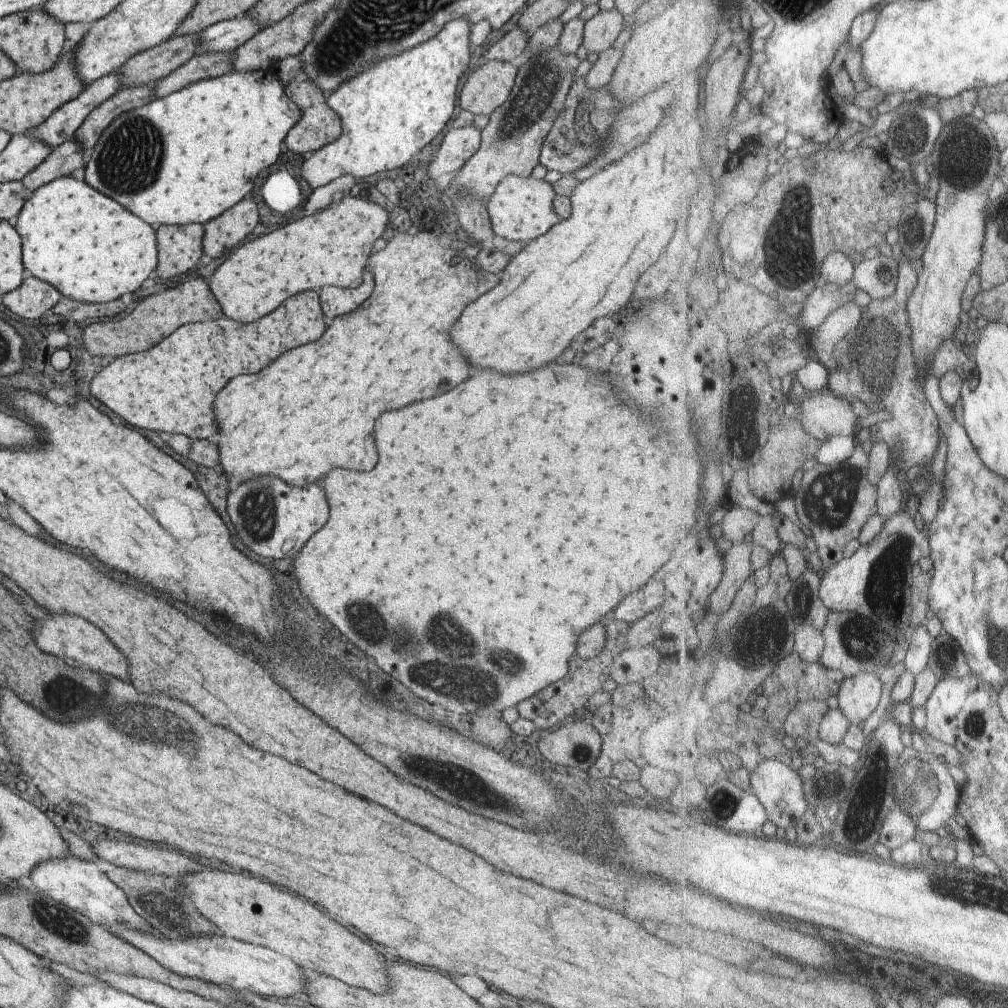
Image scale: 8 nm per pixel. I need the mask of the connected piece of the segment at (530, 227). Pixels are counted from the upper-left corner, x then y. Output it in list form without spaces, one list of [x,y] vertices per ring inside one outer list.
[[[530,175],[504,176],[485,202],[492,231],[504,239],[519,241],[522,244],[541,236],[559,222],[553,208],[554,196],[552,186],[543,179],[533,178]]]

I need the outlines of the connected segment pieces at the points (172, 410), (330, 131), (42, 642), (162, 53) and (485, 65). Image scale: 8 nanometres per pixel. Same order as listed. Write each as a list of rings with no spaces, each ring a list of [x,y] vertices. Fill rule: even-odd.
[[[306,290],[292,294],[280,302],[273,312],[269,312],[267,316],[259,318],[253,324],[239,324],[233,322],[231,318],[222,316],[212,321],[181,325],[175,332],[162,338],[147,350],[115,357],[111,364],[93,375],[89,385],[90,393],[109,410],[113,410],[119,418],[123,418],[123,422],[127,422],[129,426],[141,430],[147,428],[163,436],[182,434],[192,441],[209,438],[217,433],[217,424],[213,420],[215,414],[211,410],[211,402],[215,394],[233,376],[259,372],[281,352],[319,338],[319,334],[325,330],[319,308],[317,291]]]
[[[301,76],[299,79],[291,80],[283,86],[283,90],[286,97],[300,110],[299,120],[287,131],[283,139],[284,150],[305,157],[339,136],[341,130],[339,117],[328,107],[325,94],[309,79]]]
[[[55,613],[45,620],[35,620],[33,628],[30,628],[34,636],[34,643],[40,651],[55,655],[60,659],[72,658],[82,665],[87,664],[89,668],[99,670],[103,674],[115,676],[119,680],[127,680],[127,660],[121,651],[89,621],[81,617],[71,616],[65,613]]]
[[[197,35],[171,36],[153,48],[131,55],[116,72],[120,88],[151,84],[187,62],[198,45]]]
[[[480,60],[459,90],[460,107],[473,115],[490,115],[505,102],[515,75],[516,68],[509,61]]]

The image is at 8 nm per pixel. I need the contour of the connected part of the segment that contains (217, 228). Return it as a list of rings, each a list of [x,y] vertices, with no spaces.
[[[245,197],[202,224],[201,252],[219,258],[228,254],[257,226],[257,206]]]

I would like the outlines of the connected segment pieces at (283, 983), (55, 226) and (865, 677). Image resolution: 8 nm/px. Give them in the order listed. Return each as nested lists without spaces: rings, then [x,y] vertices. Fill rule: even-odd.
[[[122,923],[111,928],[111,933],[178,975],[199,979],[231,990],[255,992],[261,996],[275,996],[275,998],[290,996],[303,998],[304,996],[304,983],[308,972],[291,959],[259,945],[219,935],[203,937],[196,935],[186,939],[171,939],[163,937],[161,934],[159,937],[152,937],[138,930],[130,929]]]
[[[67,175],[66,177],[57,177],[51,182],[42,184],[39,188],[32,191],[32,195],[23,202],[21,210],[17,213],[17,221],[15,222],[15,232],[21,239],[22,253],[21,262],[23,268],[28,273],[31,273],[35,278],[45,282],[49,286],[52,286],[63,297],[73,299],[77,304],[82,303],[106,303],[115,299],[119,299],[121,294],[125,292],[133,292],[139,288],[139,285],[149,274],[151,270],[155,270],[157,264],[157,247],[155,228],[152,228],[150,224],[142,221],[140,218],[129,214],[128,210],[121,208],[120,204],[117,204],[111,198],[107,198],[104,194],[101,194],[98,190],[90,187],[85,181],[77,181]]]
[[[877,671],[848,676],[840,690],[840,708],[855,725],[862,725],[881,704],[883,680]]]

